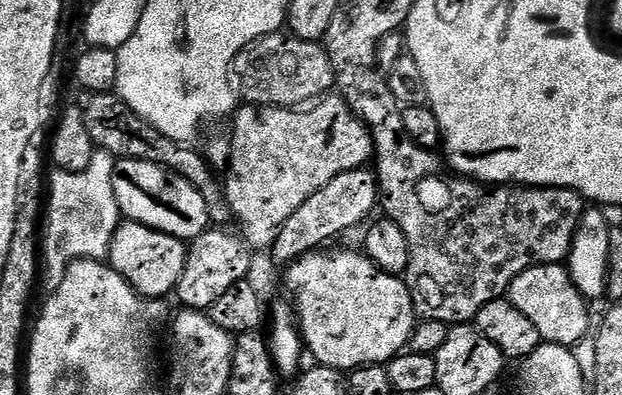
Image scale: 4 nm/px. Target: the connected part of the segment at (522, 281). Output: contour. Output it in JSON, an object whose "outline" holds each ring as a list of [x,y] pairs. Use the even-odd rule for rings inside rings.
{"outline":[[[564,263],[540,264],[523,270],[523,274],[519,274],[519,278],[511,282],[507,299],[515,306],[515,310],[519,310],[534,323],[535,330],[539,330],[544,343],[557,343],[559,346],[572,349],[590,335],[590,301],[586,300],[584,294],[575,286]]]}

